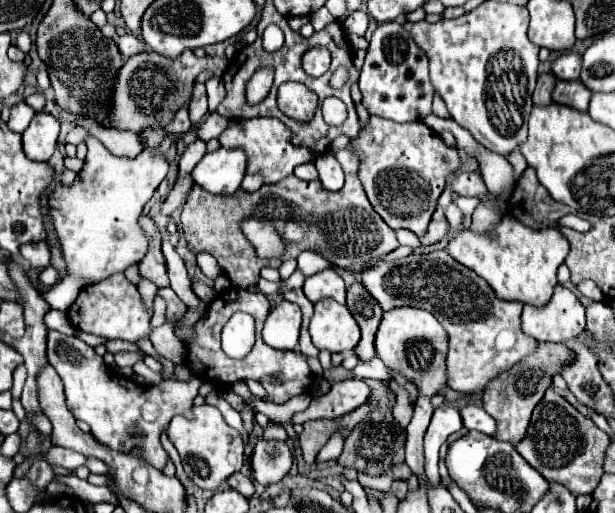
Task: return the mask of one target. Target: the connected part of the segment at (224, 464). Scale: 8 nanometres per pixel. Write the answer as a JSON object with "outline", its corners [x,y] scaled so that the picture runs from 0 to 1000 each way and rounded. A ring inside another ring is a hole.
{"outline":[[[346,789],[314,793],[314,817],[291,809],[281,813],[272,836],[272,852],[291,879],[304,930],[327,953],[353,953],[395,906],[395,856],[379,832],[366,825],[363,809]]]}

